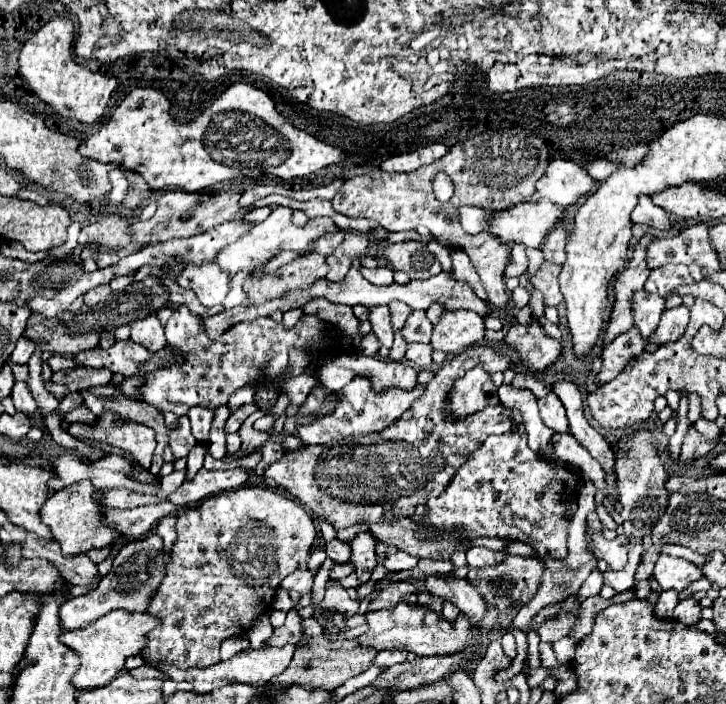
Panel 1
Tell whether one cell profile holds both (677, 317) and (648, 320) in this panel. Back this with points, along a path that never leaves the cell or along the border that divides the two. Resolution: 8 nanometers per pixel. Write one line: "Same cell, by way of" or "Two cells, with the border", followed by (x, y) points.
Two cells, with the border (650, 341), (652, 334), (654, 334), (654, 332), (658, 329), (659, 323), (661, 322), (662, 314), (666, 309)

